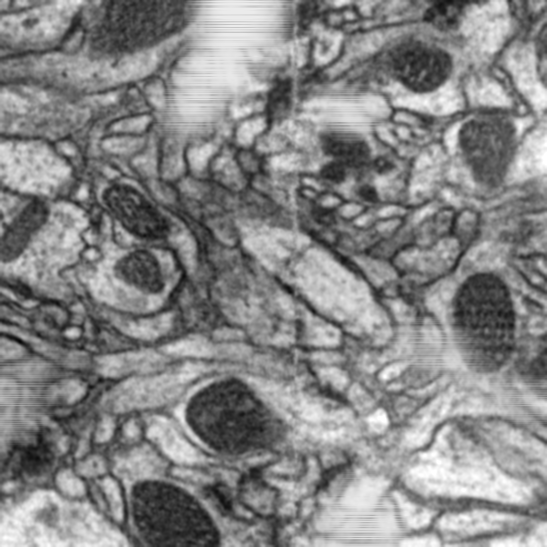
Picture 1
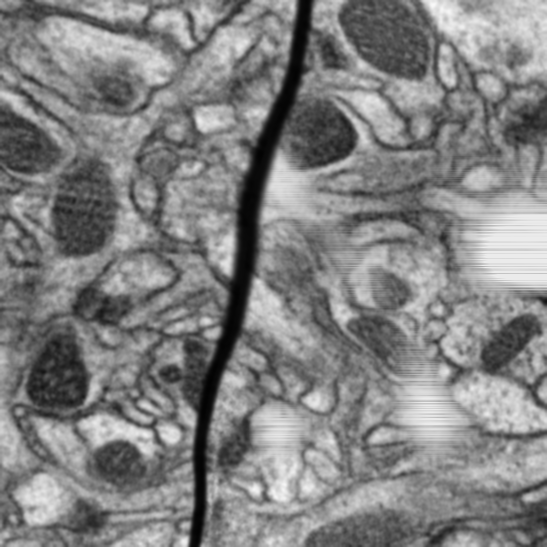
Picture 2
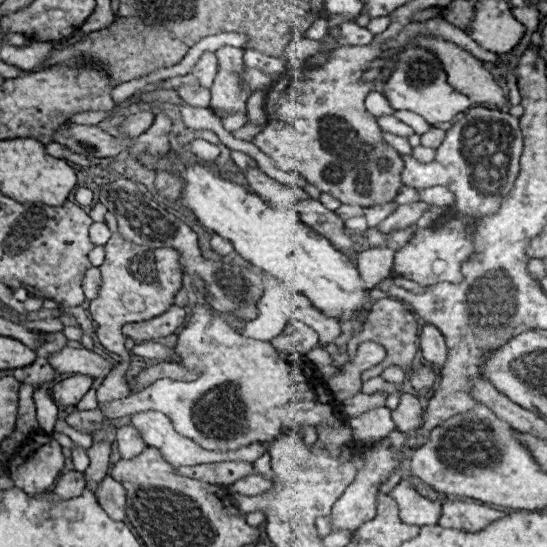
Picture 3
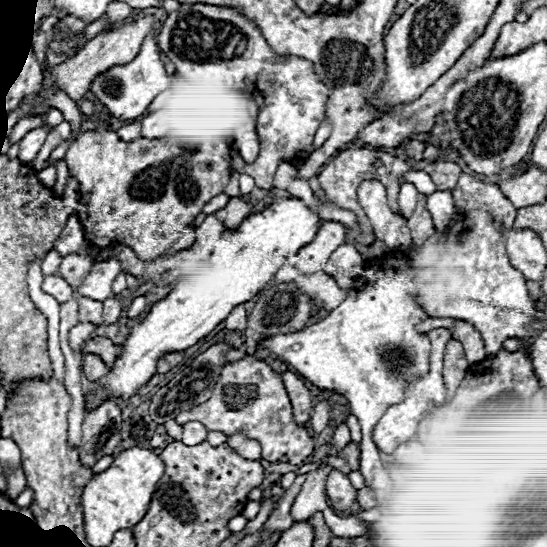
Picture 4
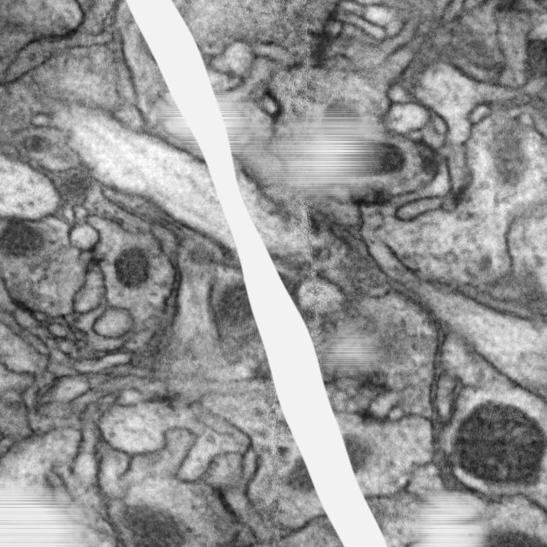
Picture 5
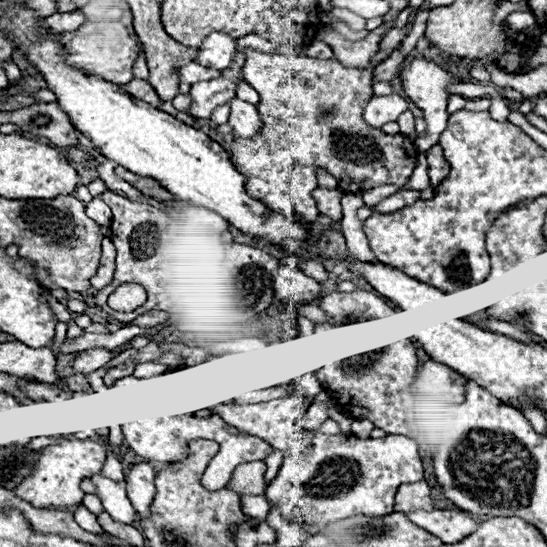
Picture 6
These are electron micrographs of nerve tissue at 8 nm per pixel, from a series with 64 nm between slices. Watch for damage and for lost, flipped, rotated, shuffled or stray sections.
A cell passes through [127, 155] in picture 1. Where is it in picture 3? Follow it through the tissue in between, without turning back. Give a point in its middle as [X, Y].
[91, 142]

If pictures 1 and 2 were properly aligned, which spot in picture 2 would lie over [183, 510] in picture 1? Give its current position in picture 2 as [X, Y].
[374, 45]

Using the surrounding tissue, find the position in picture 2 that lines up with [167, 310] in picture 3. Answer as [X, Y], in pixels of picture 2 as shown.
[365, 245]

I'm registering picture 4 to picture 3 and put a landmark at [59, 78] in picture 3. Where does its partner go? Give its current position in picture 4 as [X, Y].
[35, 439]

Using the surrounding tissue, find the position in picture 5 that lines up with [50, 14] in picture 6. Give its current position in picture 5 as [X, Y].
[43, 37]

